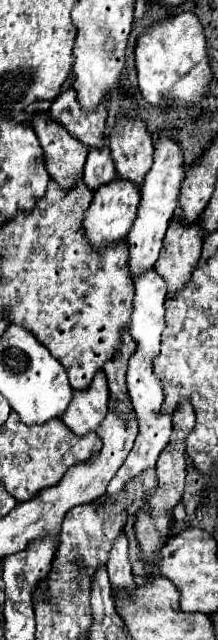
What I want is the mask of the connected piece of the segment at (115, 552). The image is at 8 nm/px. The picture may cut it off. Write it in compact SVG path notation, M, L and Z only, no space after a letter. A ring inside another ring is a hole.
M123 532L113 542L113 548L111 548L109 560L107 560L107 570L109 570L109 582L113 588L125 588L125 590L135 588L131 564L127 558L127 538Z

